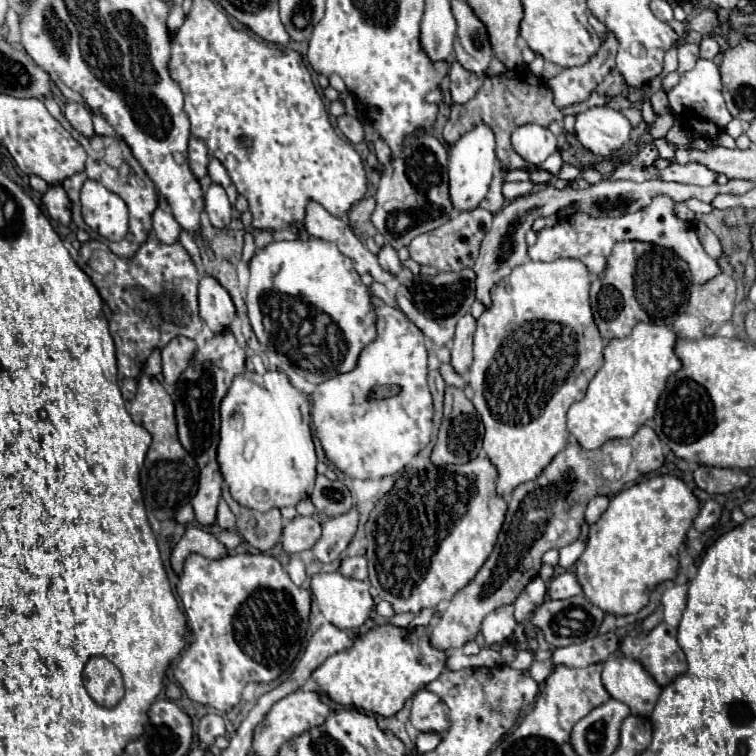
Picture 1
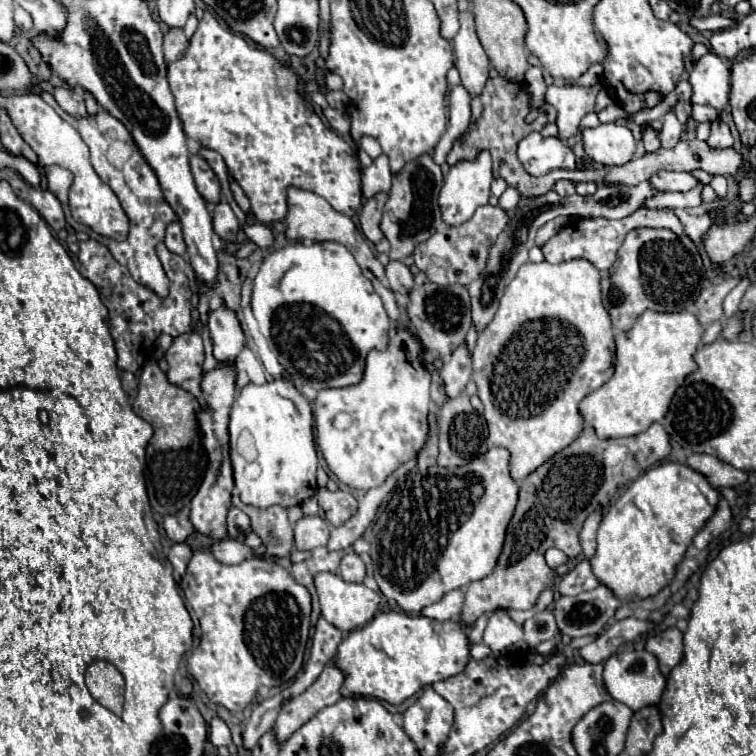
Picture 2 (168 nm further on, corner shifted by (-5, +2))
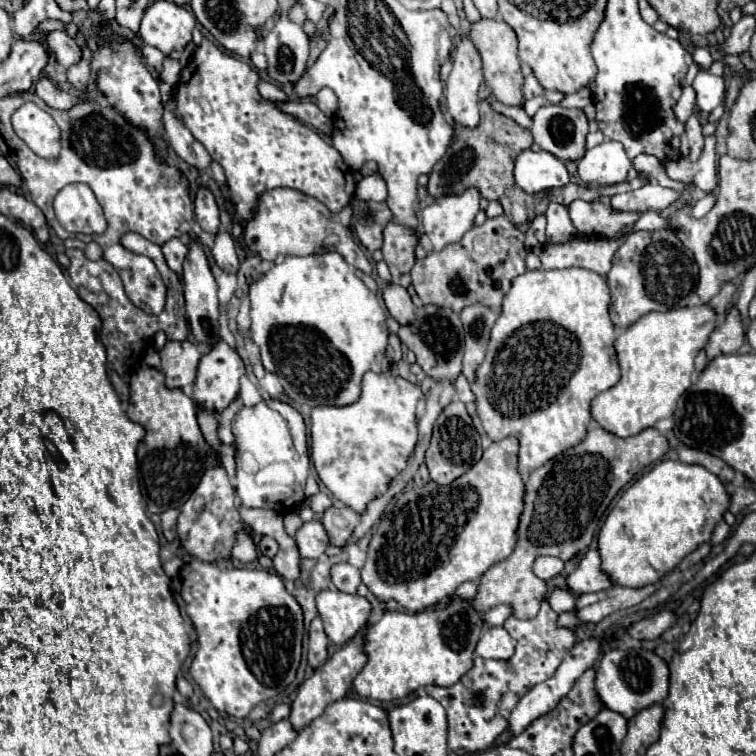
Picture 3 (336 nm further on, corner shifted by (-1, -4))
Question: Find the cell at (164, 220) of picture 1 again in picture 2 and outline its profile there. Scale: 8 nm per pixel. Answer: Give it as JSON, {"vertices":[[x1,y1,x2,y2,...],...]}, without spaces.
{"vertices":[[171,222,165,230,165,246,179,256,185,256,185,242,183,242,183,234,181,234,181,224,179,222]]}

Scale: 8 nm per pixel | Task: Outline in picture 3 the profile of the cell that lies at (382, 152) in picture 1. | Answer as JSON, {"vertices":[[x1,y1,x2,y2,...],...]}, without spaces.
{"vertices":[[379,174,367,176,357,184,355,192,361,200,373,200,373,202,383,202,387,198,387,186,383,184,383,178]]}

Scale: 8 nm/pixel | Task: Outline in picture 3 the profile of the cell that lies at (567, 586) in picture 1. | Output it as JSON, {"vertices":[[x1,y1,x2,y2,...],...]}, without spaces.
{"vertices":[[589,550,583,560,579,562,577,570,569,574,567,586,573,594,587,594,587,592,599,592,613,586,611,578,601,568,601,556,595,550]]}

